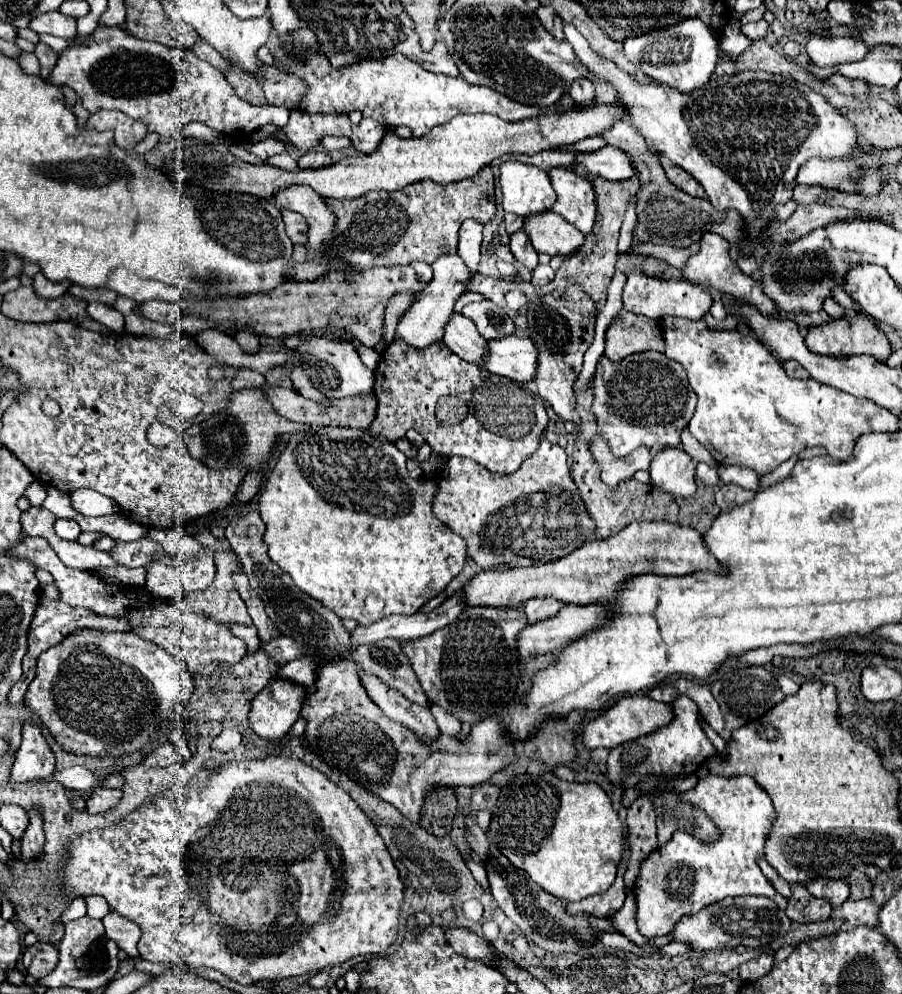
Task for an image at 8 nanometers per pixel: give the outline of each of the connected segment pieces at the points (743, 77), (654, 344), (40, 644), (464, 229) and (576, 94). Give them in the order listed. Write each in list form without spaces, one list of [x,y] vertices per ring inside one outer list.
[[[565,23],[565,39],[573,45],[575,55],[583,65],[591,69],[597,79],[605,79],[613,83],[619,91],[621,103],[629,107],[629,123],[637,127],[637,131],[645,137],[649,145],[653,145],[663,157],[667,157],[673,165],[679,165],[687,173],[691,173],[705,189],[705,195],[717,207],[717,211],[737,209],[745,219],[749,219],[749,233],[759,235],[761,219],[775,219],[773,207],[777,203],[787,203],[793,195],[793,179],[797,169],[805,159],[823,157],[823,159],[839,159],[847,157],[859,145],[859,133],[851,121],[847,121],[835,105],[831,105],[823,95],[811,89],[791,87],[791,83],[781,75],[761,75],[761,71],[741,71],[731,77],[721,77],[709,81],[705,87],[679,93],[671,87],[651,83],[641,85],[631,75],[619,71],[619,67],[607,59],[595,55],[587,43],[587,39],[569,23]]]
[[[623,309],[607,329],[605,357],[609,361],[621,361],[627,355],[649,351],[649,349],[653,351],[665,349],[659,323],[655,319],[635,315]]]
[[[41,599],[39,605],[37,605],[35,615],[33,615],[33,619],[31,619],[31,627],[29,627],[29,635],[27,635],[27,637],[29,637],[29,649],[27,649],[27,655],[25,655],[25,659],[23,659],[23,675],[21,675],[21,679],[13,685],[13,689],[9,691],[9,697],[7,697],[7,705],[9,705],[9,707],[17,707],[17,705],[23,703],[23,697],[25,697],[25,693],[27,693],[27,687],[29,687],[29,683],[31,683],[33,677],[35,677],[33,667],[35,667],[35,663],[37,663],[37,657],[39,657],[45,649],[61,643],[73,629],[81,629],[81,627],[95,627],[95,629],[107,629],[107,631],[131,631],[131,629],[133,629],[133,625],[127,623],[123,617],[97,615],[95,611],[85,609],[85,607],[71,607],[71,605],[61,603],[61,601]]]
[[[475,219],[463,221],[459,229],[459,255],[467,263],[467,267],[475,273],[481,257],[481,241],[483,241],[483,225]]]
[[[579,79],[569,89],[569,95],[577,105],[585,105],[585,103],[591,103],[595,99],[595,87],[589,79]]]

